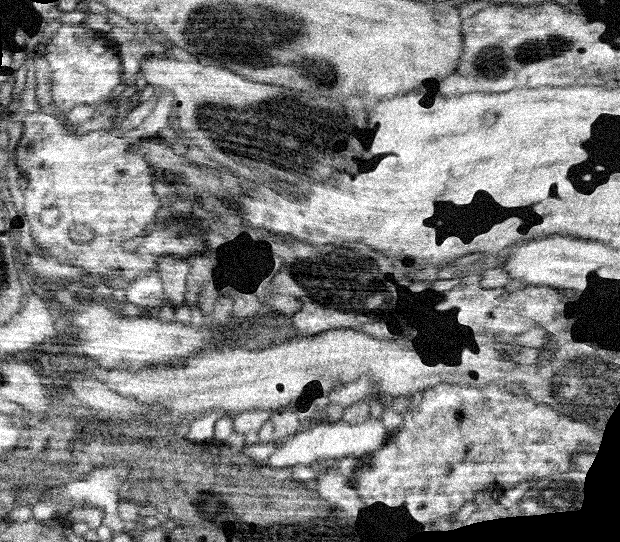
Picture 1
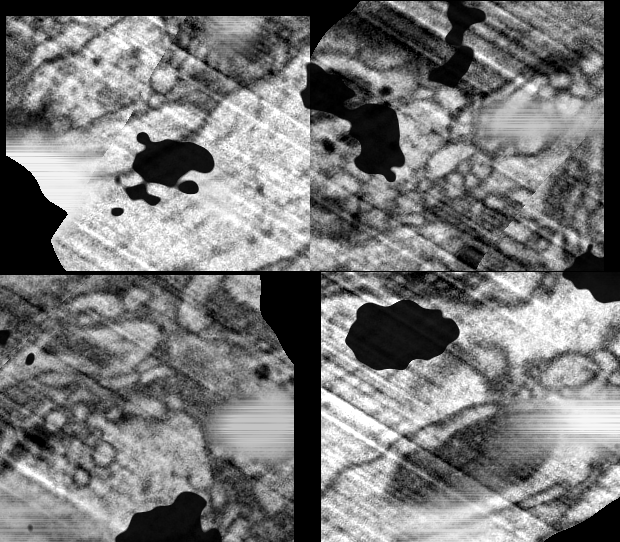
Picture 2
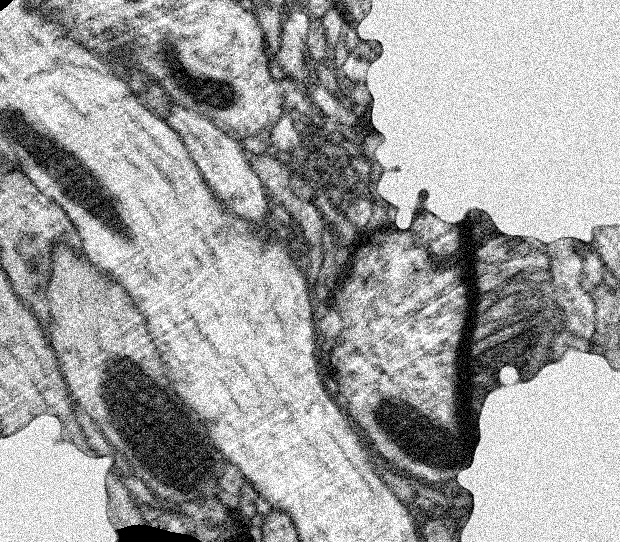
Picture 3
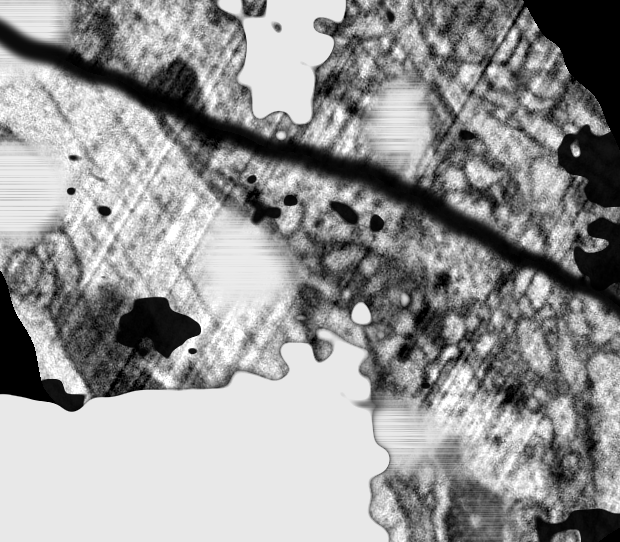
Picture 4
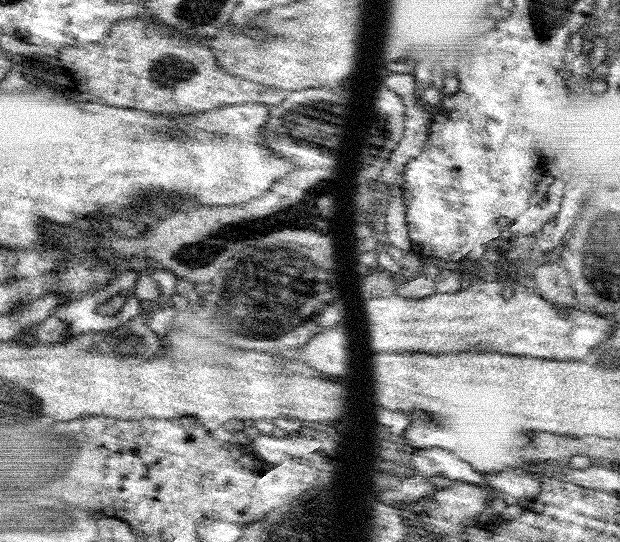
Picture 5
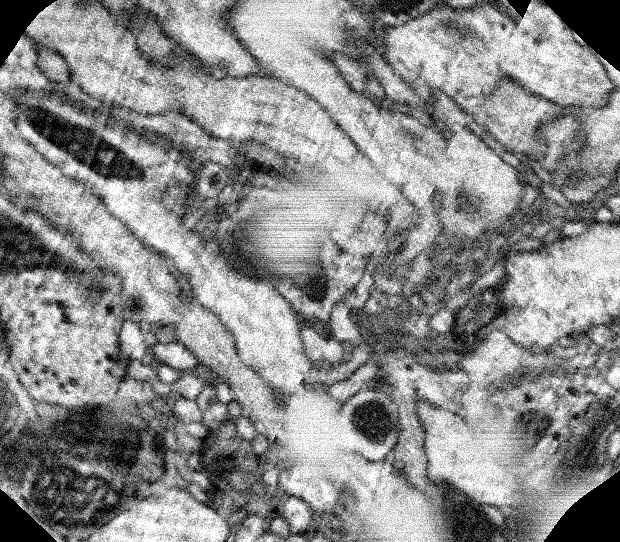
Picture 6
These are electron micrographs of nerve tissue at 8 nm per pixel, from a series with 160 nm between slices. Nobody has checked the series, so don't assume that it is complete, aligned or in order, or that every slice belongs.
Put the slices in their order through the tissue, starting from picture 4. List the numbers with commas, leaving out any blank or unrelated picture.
4, 3, 2, 1, 5, 6

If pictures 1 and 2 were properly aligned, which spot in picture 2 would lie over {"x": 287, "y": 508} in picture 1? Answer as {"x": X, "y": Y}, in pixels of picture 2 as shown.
{"x": 493, "y": 68}

